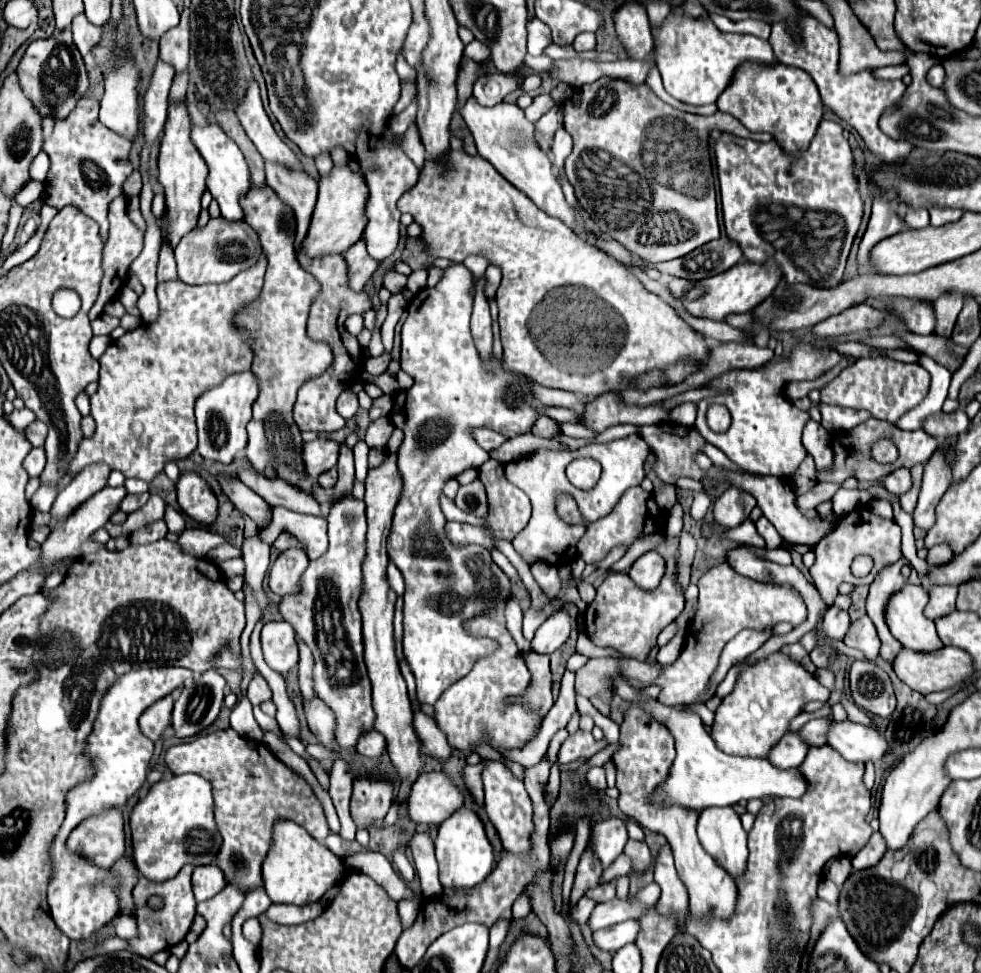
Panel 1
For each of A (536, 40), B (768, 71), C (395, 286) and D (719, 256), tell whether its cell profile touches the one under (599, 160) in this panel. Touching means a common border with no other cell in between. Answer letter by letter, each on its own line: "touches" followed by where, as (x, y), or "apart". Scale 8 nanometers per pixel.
A: apart
B: touches (744, 125)
C: apart
D: touches (688, 253)

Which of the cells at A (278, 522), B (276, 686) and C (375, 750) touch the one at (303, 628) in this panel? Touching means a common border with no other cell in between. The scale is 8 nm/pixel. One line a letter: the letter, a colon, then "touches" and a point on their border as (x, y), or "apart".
A: touches (328, 539)
B: apart
C: touches (361, 737)

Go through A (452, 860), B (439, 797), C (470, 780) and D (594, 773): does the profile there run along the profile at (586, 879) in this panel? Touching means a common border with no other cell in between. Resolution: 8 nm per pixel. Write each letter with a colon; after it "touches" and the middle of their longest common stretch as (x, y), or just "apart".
A: apart
B: apart
C: apart
D: apart

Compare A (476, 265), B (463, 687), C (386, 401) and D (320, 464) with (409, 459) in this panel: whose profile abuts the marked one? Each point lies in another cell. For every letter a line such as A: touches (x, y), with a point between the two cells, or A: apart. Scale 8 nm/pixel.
A: touches (470, 272)
B: touches (470, 669)
C: touches (392, 406)
D: apart

